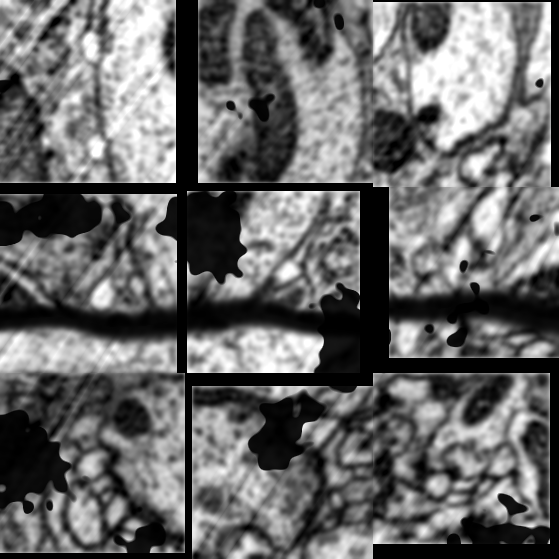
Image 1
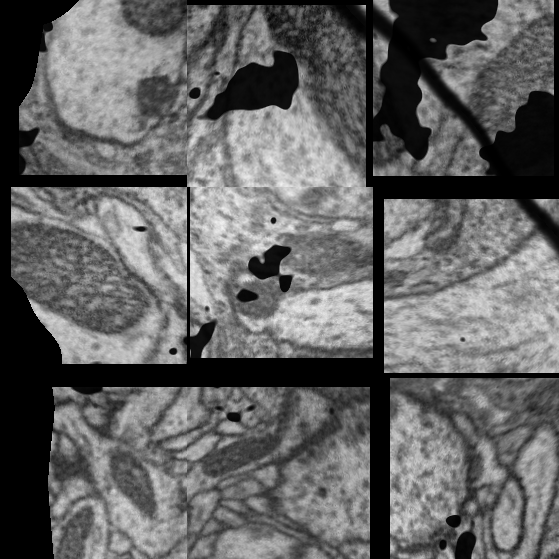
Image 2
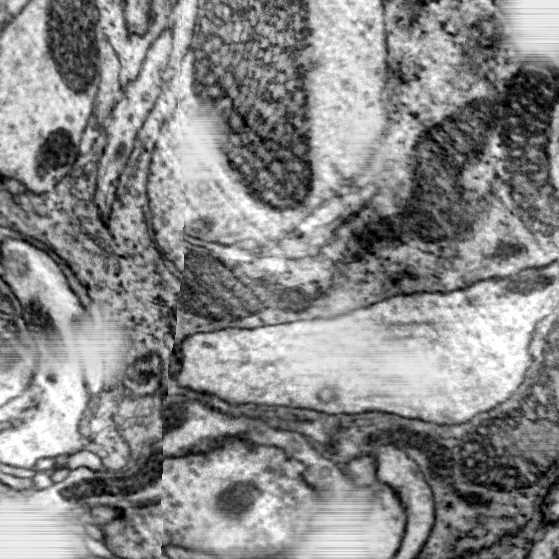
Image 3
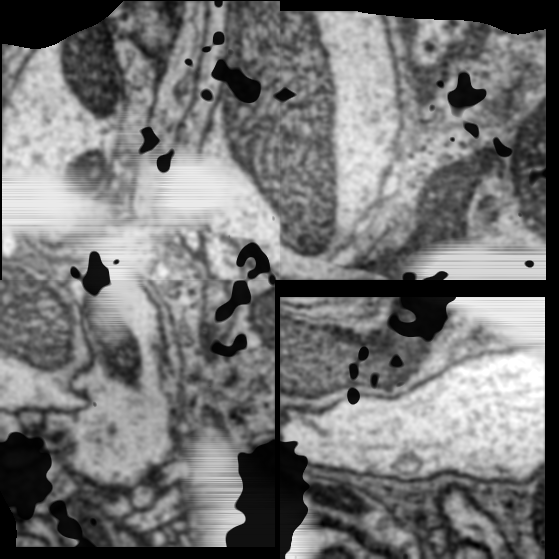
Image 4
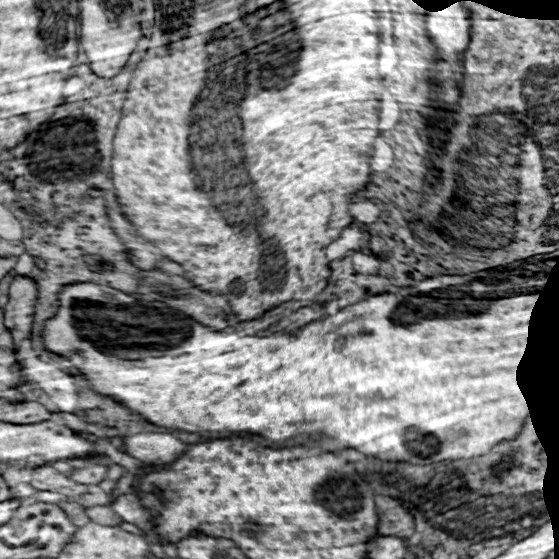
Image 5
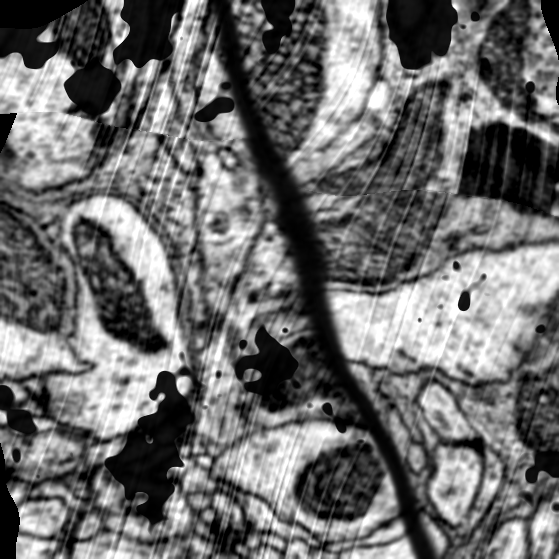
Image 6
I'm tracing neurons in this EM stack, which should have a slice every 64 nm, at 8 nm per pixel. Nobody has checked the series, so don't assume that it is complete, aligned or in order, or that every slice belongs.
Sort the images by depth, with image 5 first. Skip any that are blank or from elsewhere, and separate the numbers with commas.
5, 1, 2, 3, 4, 6

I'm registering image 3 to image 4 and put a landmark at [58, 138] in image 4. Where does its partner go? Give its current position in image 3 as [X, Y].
[28, 117]

